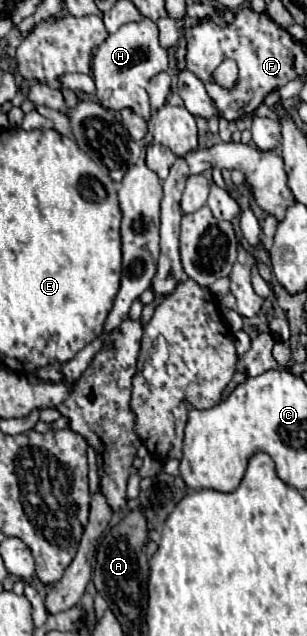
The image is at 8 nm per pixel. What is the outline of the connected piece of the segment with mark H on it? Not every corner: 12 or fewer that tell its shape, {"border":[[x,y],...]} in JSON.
{"border":[[152,20],[130,22],[94,52],[104,108],[150,120],[146,76],[168,70]]}

